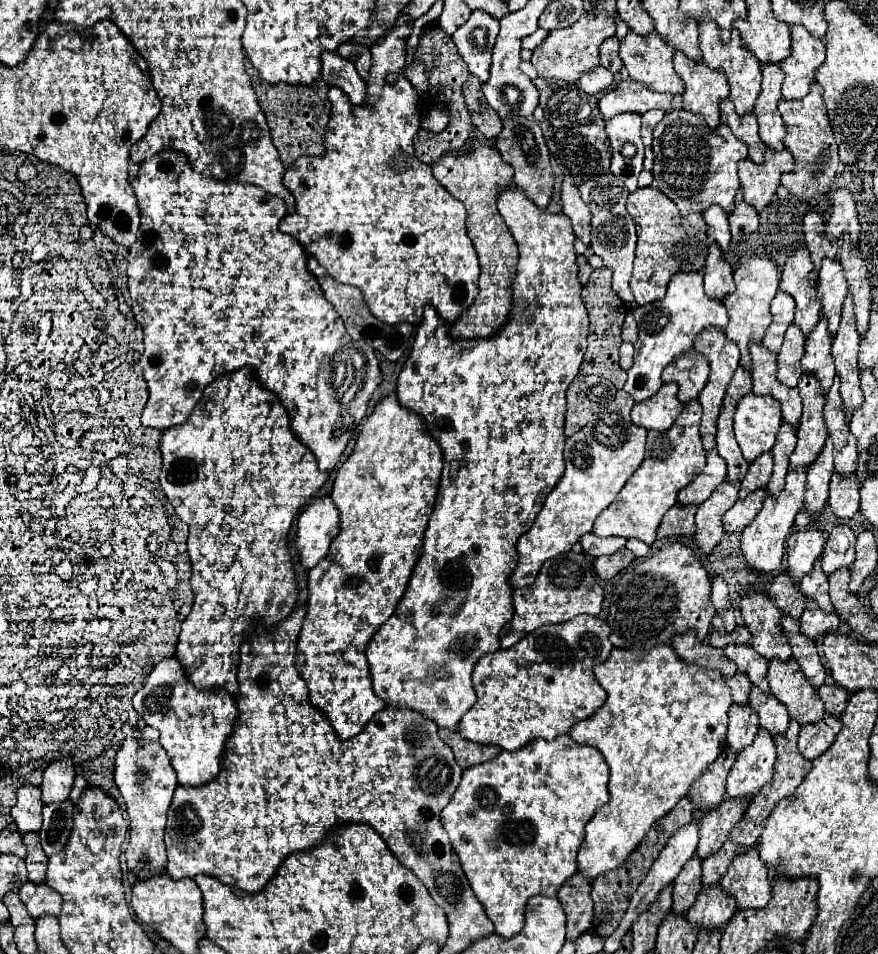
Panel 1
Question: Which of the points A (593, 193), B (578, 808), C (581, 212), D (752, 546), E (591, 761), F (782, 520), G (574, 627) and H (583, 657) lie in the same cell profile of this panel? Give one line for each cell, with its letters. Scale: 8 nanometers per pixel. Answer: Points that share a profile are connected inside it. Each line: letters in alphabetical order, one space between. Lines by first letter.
A
B E
C
D F
G H

